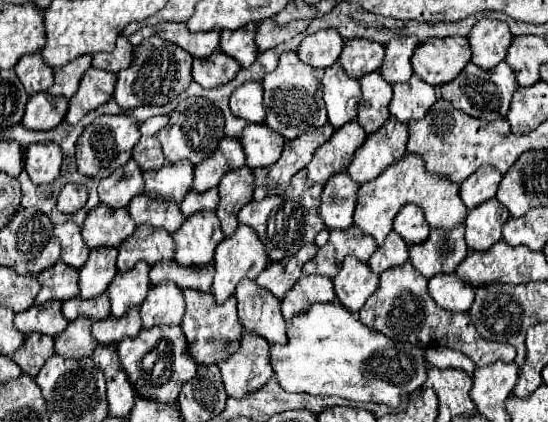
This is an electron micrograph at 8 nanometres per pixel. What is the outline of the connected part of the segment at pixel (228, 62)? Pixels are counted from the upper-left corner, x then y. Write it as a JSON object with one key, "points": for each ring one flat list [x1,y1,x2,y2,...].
{"points":[[216,50,208,58,194,58,192,76,202,88,214,88,230,82,238,70,240,64,236,58,228,56,222,50]]}

